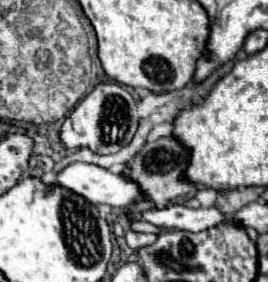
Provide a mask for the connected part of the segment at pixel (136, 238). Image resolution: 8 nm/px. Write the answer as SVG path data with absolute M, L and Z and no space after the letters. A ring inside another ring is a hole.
M129 231L129 233L125 235L125 239L127 239L127 245L129 245L131 249L137 249L137 247L143 247L143 245L151 245L151 243L157 239L157 235L155 235L155 233Z

